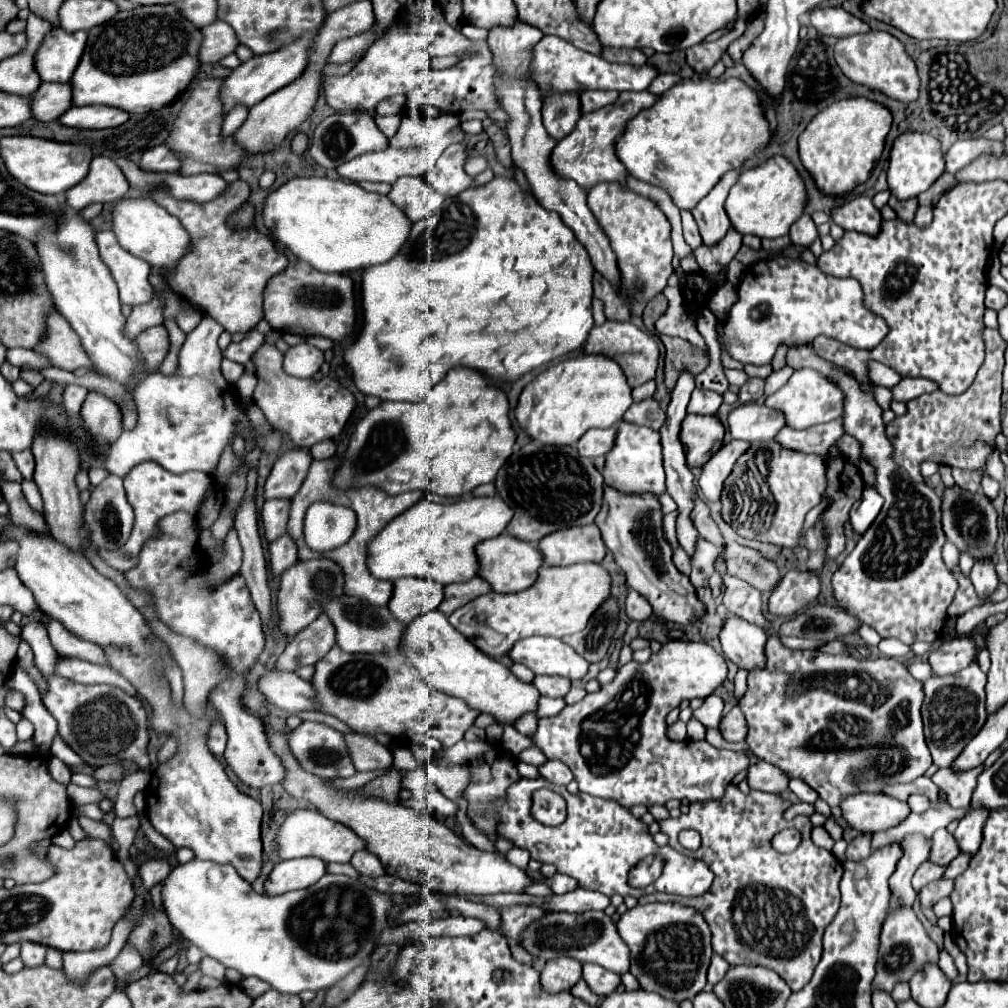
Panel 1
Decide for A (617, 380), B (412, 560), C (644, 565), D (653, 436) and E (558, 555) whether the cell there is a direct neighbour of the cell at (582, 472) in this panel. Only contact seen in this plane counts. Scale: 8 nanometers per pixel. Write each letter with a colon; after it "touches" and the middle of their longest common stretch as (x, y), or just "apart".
A: touches (552, 444)
B: touches (509, 506)
C: touches (602, 493)
D: touches (603, 478)
E: touches (565, 528)

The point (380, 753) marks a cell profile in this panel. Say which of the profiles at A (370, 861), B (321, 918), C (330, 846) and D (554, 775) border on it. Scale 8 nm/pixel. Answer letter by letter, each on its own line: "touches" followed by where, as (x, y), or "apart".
A: apart
B: apart
C: apart
D: apart

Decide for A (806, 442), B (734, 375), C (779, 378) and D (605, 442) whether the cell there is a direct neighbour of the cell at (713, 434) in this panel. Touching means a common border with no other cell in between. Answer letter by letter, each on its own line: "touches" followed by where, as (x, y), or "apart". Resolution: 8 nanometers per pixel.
A: apart
B: apart
C: apart
D: apart

